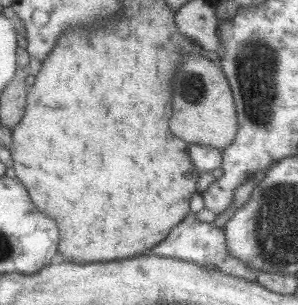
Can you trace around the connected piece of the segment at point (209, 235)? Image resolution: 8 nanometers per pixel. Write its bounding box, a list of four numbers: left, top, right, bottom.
[135,213,256,280]

